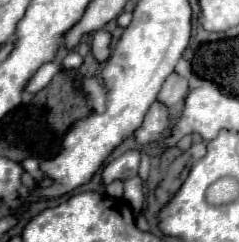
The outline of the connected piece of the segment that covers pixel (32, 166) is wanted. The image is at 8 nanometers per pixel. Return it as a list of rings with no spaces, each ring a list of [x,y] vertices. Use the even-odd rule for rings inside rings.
[[[27,157],[27,159],[23,159],[21,165],[23,165],[23,169],[25,169],[31,177],[35,177],[37,181],[43,181],[43,179],[45,179],[43,173],[39,171],[39,161],[37,161],[35,157]]]

